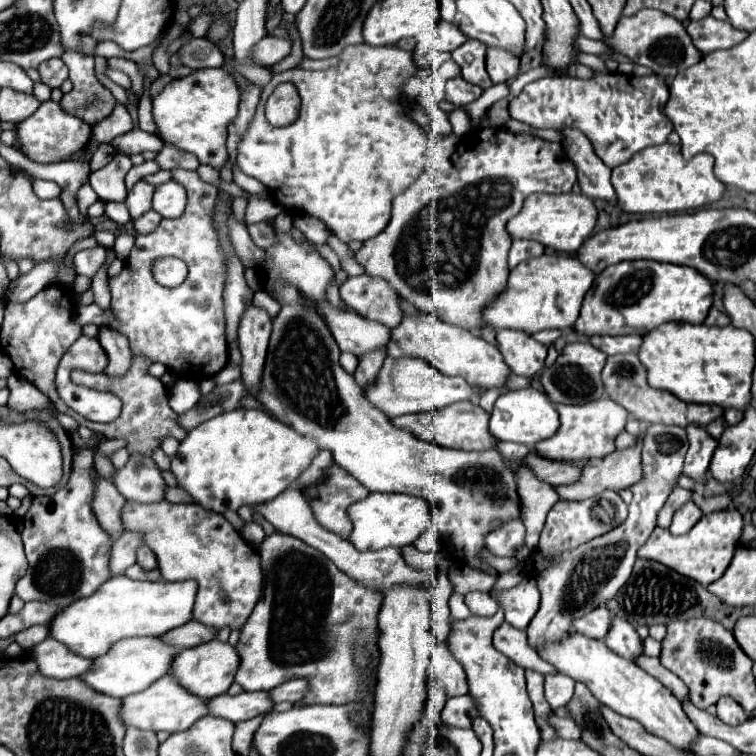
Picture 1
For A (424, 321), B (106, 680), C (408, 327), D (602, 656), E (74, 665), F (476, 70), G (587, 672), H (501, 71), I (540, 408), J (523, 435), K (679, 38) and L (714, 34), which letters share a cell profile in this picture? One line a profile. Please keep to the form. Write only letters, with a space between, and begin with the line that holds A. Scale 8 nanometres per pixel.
A C
B
D G
E
F
H
I J
K
L

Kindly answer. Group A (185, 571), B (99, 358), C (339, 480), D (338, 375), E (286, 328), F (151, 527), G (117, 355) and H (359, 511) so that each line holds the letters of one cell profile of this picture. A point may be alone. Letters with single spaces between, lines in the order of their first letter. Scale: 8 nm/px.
A F
B
C
D E
G
H

